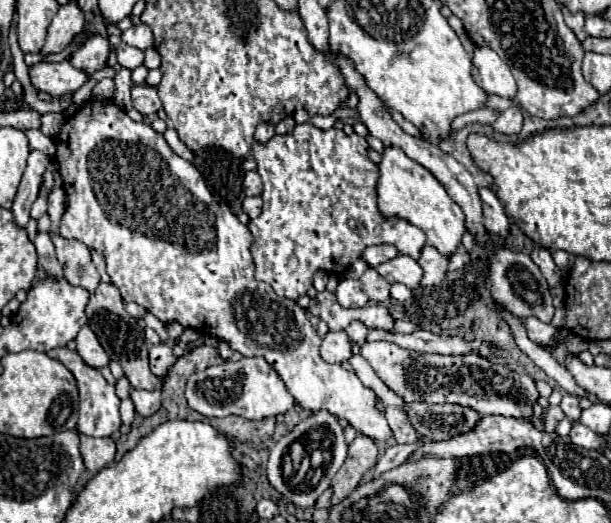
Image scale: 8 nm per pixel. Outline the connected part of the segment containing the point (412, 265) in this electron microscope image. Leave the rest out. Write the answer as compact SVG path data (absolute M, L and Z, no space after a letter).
M399 254L397 258L377 266L377 272L389 282L389 284L405 284L409 290L417 290L421 286L421 278L423 278L423 268L417 264L417 260Z

